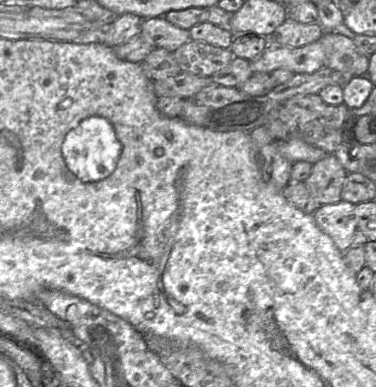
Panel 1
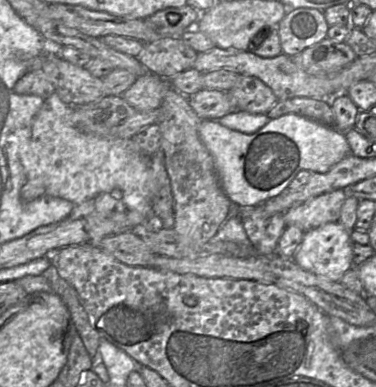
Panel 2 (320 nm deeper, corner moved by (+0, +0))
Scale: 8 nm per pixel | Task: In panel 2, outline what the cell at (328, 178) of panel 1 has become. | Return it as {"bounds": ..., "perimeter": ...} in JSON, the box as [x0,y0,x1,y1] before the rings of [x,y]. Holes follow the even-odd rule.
{"bounds":[283,189,346,232],"perimeter":[[[337,189],[313,197],[283,213],[287,225],[297,226],[304,232],[330,222],[338,222],[346,199],[344,189]]]}

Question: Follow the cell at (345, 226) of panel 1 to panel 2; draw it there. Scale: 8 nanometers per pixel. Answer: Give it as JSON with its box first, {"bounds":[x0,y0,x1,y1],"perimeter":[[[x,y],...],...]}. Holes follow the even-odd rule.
{"bounds":[293,222,352,282],"perimeter":[[[330,222],[304,233],[293,261],[304,270],[339,282],[352,266],[350,231]]]}

